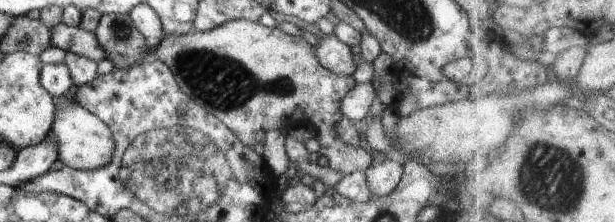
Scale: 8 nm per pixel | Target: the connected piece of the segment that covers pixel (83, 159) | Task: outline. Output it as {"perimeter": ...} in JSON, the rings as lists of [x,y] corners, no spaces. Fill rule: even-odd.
{"perimeter":[[[71,101],[66,106],[56,106],[51,134],[58,141],[58,159],[65,166],[78,170],[96,170],[106,165],[114,156],[114,137],[112,129],[88,109],[81,107],[76,101]]]}

